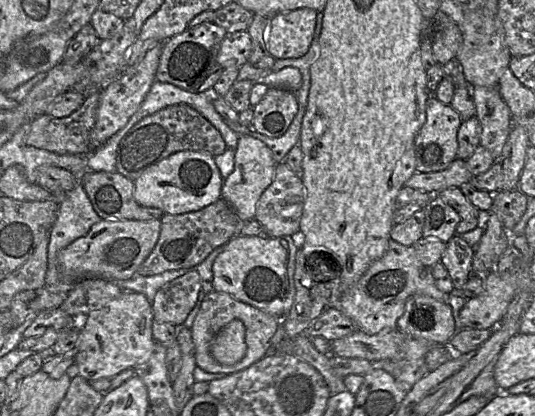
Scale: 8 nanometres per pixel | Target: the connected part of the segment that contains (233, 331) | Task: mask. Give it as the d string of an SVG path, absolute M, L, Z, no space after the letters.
M233 320L226 324L210 345L212 357L223 365L233 365L239 362L246 350L245 326L240 320Z

